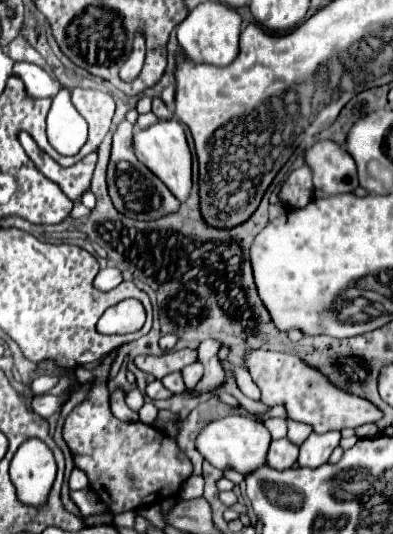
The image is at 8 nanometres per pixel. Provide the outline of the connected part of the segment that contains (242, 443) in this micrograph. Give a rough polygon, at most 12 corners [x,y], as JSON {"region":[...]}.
{"region":[[226,416],[196,438],[220,470],[266,466],[272,438],[262,420]]}

